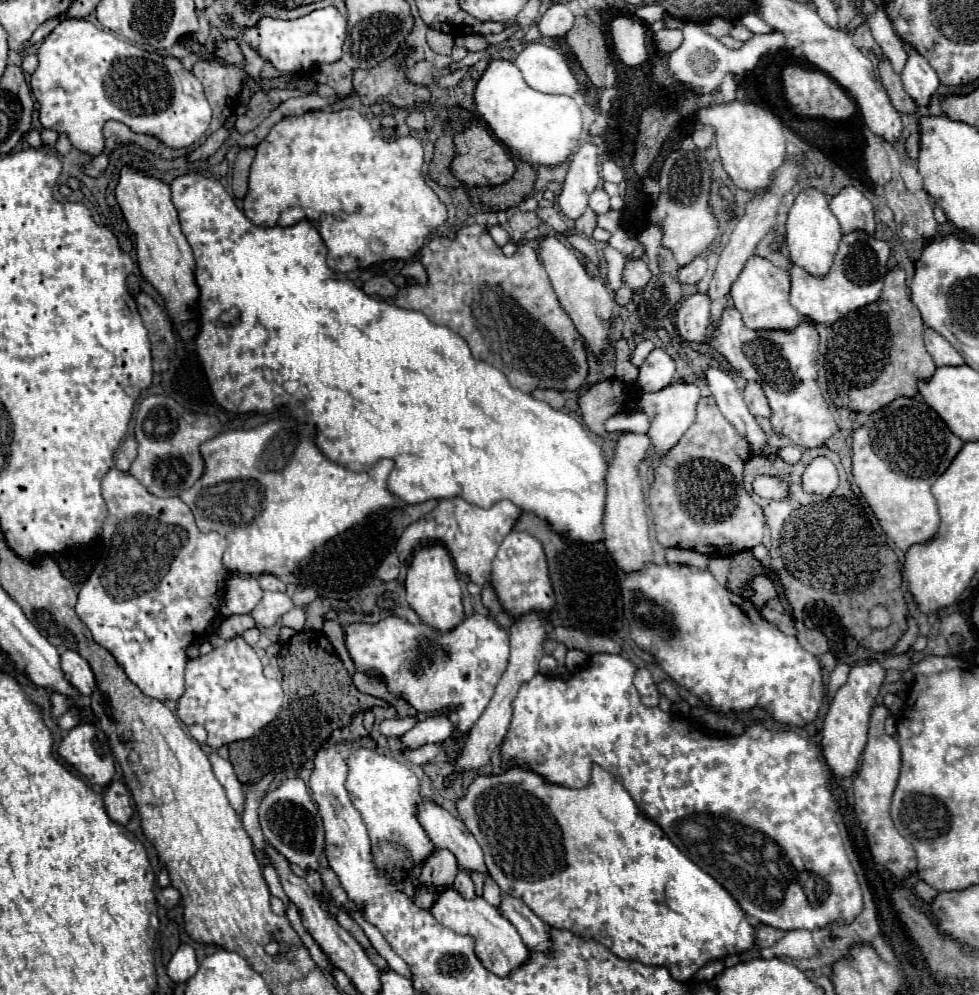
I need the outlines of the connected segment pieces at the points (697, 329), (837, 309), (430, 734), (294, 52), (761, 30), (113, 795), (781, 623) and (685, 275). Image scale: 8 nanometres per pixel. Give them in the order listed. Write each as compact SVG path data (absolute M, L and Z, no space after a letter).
M703 294L685 300L677 312L677 330L683 340L703 342L709 326L709 298Z
M853 232L851 236L843 236L839 252L835 256L835 264L825 278L807 276L807 272L793 264L791 306L803 318L809 318L813 324L831 326L843 320L849 312L865 308L881 298L883 278L887 274L887 260L889 260L887 242L881 242L875 236L867 236L865 232Z
M427 718L417 722L409 732L401 736L401 748L403 750L417 750L425 744L441 744L445 742L453 732L453 724L447 718Z
M329 6L289 22L265 18L257 24L257 28L245 32L245 40L277 70L311 70L317 64L339 60L341 46L345 40L345 26L347 18L339 14L337 8Z
M745 14L741 18L741 24L747 26L753 34L769 34L769 32L773 32L773 28L767 22L763 22L757 14Z
M115 780L111 782L105 790L103 790L103 802L107 808L107 814L111 816L111 820L115 820L117 824L127 824L133 816L133 806L131 806L131 794L125 788L123 782Z
M763 608L763 610L761 610L761 616L763 616L769 624L777 626L783 634L795 634L795 624L793 624L793 618L791 618L789 614L779 614L779 612L773 612L773 610L769 610L769 608Z
M697 256L691 264L687 264L687 266L681 268L681 272L677 274L677 278L681 278L679 282L683 286L693 286L693 284L697 284L705 276L705 272L707 272L707 262L705 262L705 258Z

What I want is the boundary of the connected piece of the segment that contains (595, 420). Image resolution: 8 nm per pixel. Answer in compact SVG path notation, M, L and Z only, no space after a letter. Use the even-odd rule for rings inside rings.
M605 380L601 384L595 384L585 394L579 396L579 406L583 412L583 420L589 426L589 430L601 438L617 440L621 432L605 432L603 422L609 416L617 414L617 406L631 402L635 396L635 388L627 386L617 380Z

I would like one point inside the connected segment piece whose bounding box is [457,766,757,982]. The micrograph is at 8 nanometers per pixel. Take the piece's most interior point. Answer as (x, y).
(587, 860)

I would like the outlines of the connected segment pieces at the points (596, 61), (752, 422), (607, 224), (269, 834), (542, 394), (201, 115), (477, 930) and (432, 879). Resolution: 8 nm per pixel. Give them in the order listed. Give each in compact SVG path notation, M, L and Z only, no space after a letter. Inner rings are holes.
M583 16L575 20L571 32L565 38L589 80L595 84L595 88L601 90L605 86L605 68L609 62L605 36L601 28L593 20Z
M717 368L707 370L707 386L713 398L717 400L721 414L747 440L753 456L757 456L765 446L769 446L763 428L757 424L753 414L747 410L747 404L741 396L737 382L727 372L717 370Z
M609 210L609 212L597 216L597 226L603 228L603 230L607 230L607 232L615 232L619 228L619 218L621 218L619 212Z
M301 778L285 780L279 788L271 790L261 806L259 806L259 822L265 834L265 840L277 848L291 864L303 868L303 870L315 870L321 872L323 866L319 862L323 850L325 850L325 832L323 832L323 820L319 816L317 804L311 798L307 784Z
M535 390L531 396L535 396L537 400L547 402L547 404L551 404L551 408L555 408L555 410L563 408L563 396L561 396L561 392L555 392L555 390Z
M61 20L61 24L43 40L39 52L39 68L31 76L31 90L39 102L39 120L45 128L67 132L71 144L87 154L101 154L105 146L103 124L117 120L127 124L133 132L153 134L169 148L187 148L197 142L211 124L211 106L203 94L203 86L187 72L177 58L161 58L149 54L127 40L115 38L113 32L99 30L89 20Z
M447 886L433 902L431 910L433 918L455 930L457 934L469 934L475 938L475 954L479 956L479 960L491 970L495 972L497 976L507 976L507 972L511 972L513 968L517 968L519 964L523 964L523 960L527 960L527 946L523 944L521 936L517 934L515 926L511 926L495 906L487 904L481 896L473 898L473 900L467 900L463 898L453 886Z
M437 848L425 860L419 880L423 880L423 884L453 884L457 872L459 872L459 864L453 852L445 848Z

